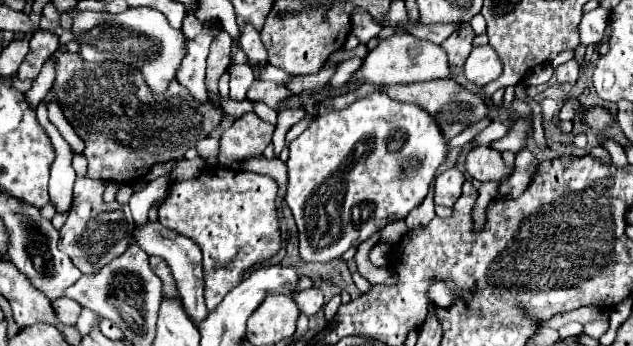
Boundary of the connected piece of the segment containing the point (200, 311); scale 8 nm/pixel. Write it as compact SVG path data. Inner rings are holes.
M146 221L144 225L136 225L134 227L134 243L138 243L148 255L158 255L162 257L168 267L172 269L172 275L176 279L178 291L182 295L182 303L190 315L190 319L198 325L202 323L202 319L208 315L208 309L204 305L204 279L202 279L202 253L198 251L198 245L182 235L178 235L176 231L168 231L166 227L162 227L158 221Z

